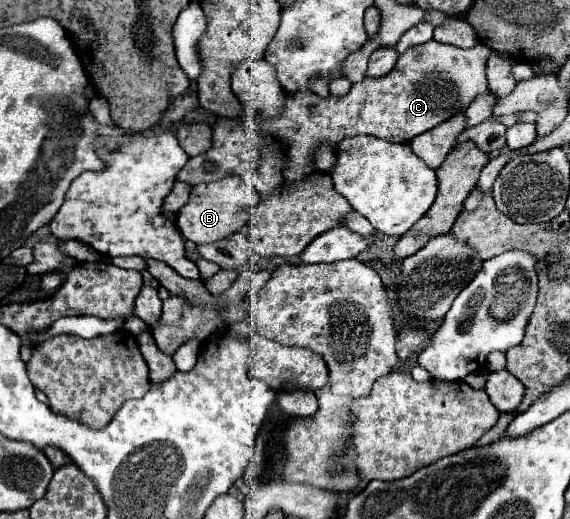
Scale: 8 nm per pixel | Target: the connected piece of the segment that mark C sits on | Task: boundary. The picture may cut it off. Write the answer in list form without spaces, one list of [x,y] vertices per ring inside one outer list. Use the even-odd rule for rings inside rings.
[[[436,40],[412,46],[400,54],[390,74],[382,78],[364,78],[342,98],[328,96],[324,100],[310,92],[288,94],[282,116],[262,122],[259,130],[290,140],[290,164],[284,170],[284,178],[288,182],[302,180],[314,170],[314,166],[308,166],[308,156],[312,156],[314,148],[322,142],[332,140],[332,144],[338,144],[356,134],[370,134],[388,142],[410,142],[414,136],[464,112],[476,96],[488,92],[486,60],[490,52],[492,50],[484,44],[462,50]]]

